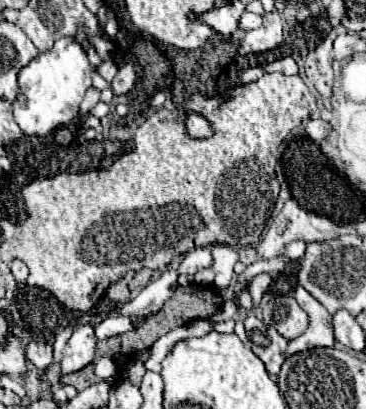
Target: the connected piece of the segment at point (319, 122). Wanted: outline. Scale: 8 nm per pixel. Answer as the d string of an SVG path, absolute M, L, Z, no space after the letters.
M315 117L307 123L307 135L313 139L313 141L323 141L327 135L331 133L331 125L327 121L323 121L321 117Z

